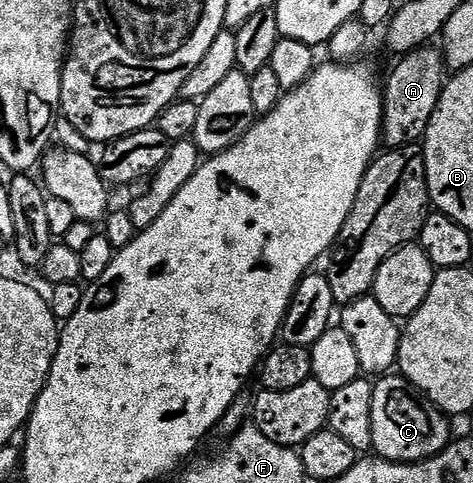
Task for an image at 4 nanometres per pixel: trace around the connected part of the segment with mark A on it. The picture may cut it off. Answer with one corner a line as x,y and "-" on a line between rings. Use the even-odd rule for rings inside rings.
437,45
416,47
396,60
389,80
383,83
383,106
381,108
381,138
386,148
412,147
420,144
427,133
427,125
431,125
431,117
441,100
441,90
447,82
445,56

